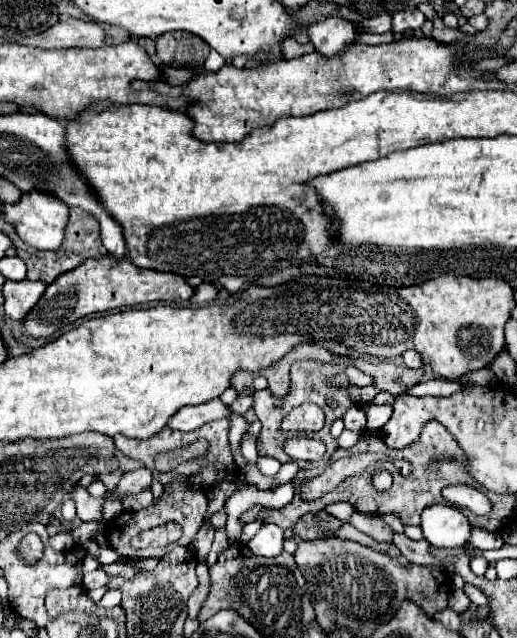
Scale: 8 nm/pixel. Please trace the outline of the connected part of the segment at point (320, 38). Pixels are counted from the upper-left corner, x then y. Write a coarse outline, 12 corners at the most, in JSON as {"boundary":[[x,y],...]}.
{"boundary":[[326,18],[306,30],[316,52],[328,58],[356,38],[344,18]]}

